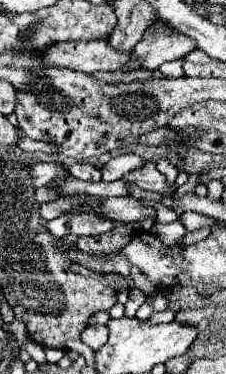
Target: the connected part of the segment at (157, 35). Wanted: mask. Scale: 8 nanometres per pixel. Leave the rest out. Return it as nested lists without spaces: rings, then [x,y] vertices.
[[[159,27],[147,29],[143,33],[143,39],[139,41],[137,49],[131,53],[129,69],[143,69],[143,71],[155,71],[165,61],[181,59],[185,53],[193,51],[193,39],[185,37],[177,31],[171,31],[171,35],[165,35]]]

